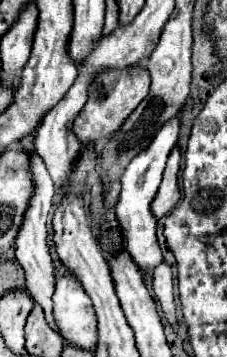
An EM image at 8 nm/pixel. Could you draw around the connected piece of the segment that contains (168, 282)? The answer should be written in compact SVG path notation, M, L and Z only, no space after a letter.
M165 262L153 270L153 292L165 312L167 322L177 332L179 324L177 324L177 310L175 310L175 296L173 296L173 274L171 274L171 266Z

